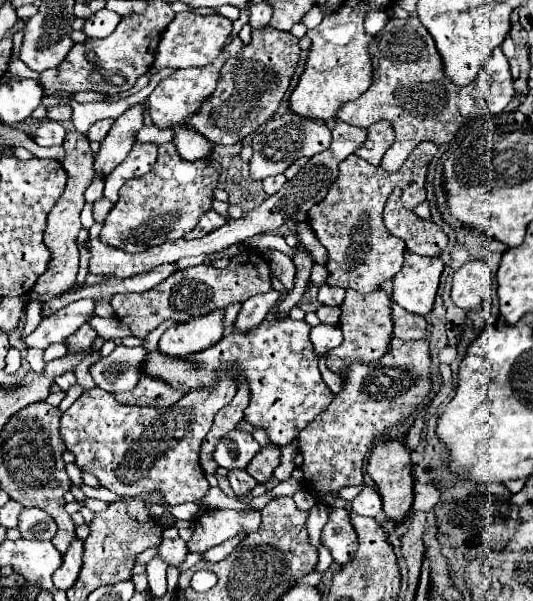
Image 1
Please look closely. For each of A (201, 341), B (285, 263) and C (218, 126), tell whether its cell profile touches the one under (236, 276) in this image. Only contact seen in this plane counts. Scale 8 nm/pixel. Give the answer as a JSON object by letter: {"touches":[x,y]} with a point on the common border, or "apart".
{"A":{"touches":[202,315]},"B":{"touches":[269,269]},"C":"apart"}

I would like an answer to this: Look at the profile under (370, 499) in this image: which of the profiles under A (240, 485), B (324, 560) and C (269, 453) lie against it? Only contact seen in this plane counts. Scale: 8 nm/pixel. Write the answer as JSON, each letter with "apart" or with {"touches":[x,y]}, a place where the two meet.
{"A":"apart","B":"apart","C":"apart"}

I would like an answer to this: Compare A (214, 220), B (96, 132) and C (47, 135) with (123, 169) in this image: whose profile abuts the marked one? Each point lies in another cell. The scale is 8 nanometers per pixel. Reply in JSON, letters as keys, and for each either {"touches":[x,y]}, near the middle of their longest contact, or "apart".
{"A":"apart","B":"apart","C":"apart"}

